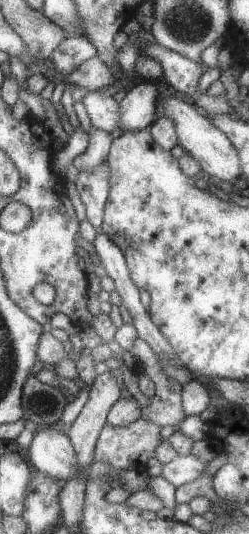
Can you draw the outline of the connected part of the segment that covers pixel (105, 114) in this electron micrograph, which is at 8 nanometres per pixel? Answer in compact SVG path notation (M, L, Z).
M97 89L89 91L82 103L86 107L93 128L106 133L119 128L119 104L114 98Z

